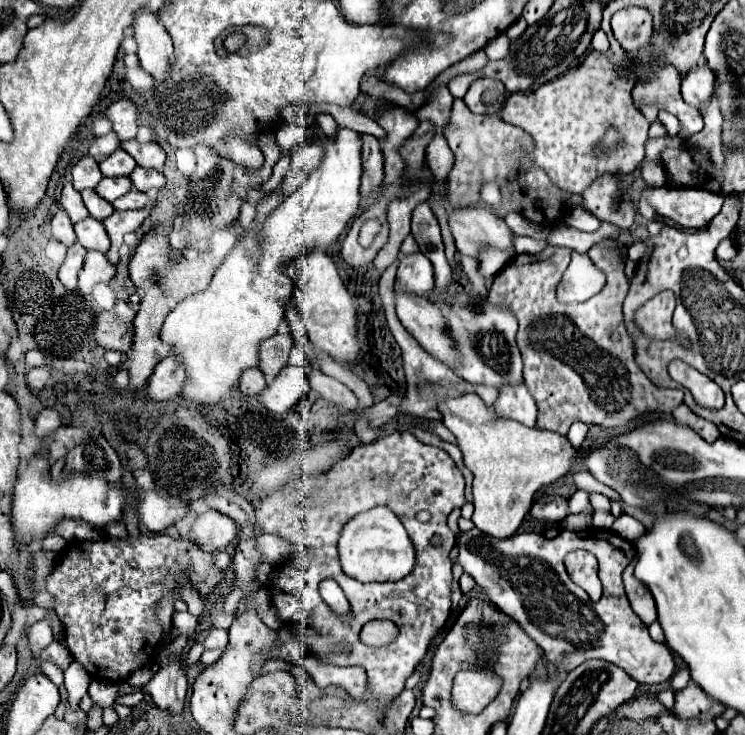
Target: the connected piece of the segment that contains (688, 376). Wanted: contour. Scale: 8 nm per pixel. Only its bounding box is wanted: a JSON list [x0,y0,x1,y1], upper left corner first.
[669,361,723,409]

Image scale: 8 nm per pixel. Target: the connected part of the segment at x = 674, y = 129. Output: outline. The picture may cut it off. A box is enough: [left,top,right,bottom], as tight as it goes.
[659,111,681,135]

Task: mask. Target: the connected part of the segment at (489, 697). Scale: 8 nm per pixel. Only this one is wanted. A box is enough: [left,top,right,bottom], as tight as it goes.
[453,669,499,713]

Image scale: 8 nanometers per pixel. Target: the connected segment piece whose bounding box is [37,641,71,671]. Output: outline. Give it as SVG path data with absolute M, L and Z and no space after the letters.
M53 641L51 645L47 645L39 655L37 659L43 659L43 661L51 661L55 663L61 671L65 671L69 665L71 665L71 655L65 647L61 647L57 641Z

